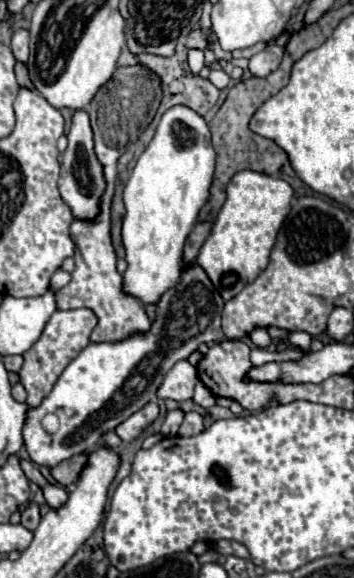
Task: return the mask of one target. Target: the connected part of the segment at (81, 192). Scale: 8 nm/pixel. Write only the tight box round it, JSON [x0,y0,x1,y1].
[58,112,104,220]

